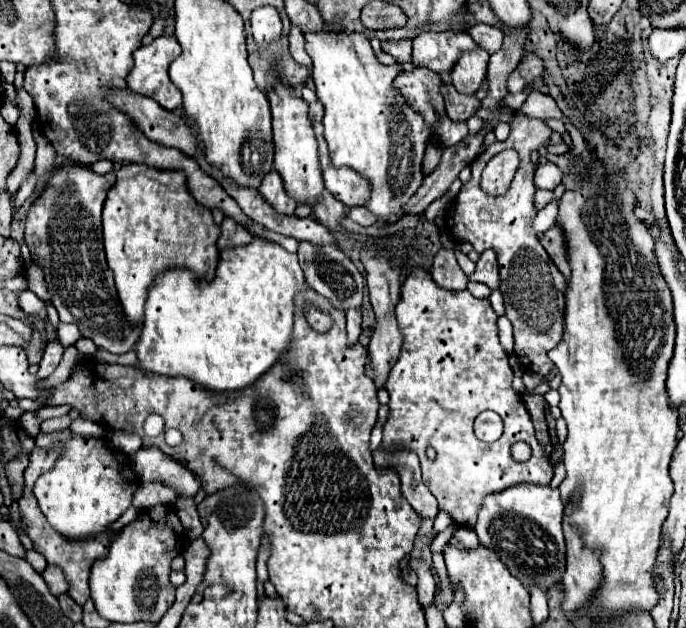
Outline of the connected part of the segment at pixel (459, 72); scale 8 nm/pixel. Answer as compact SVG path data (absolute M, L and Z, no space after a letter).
M476 49L476 53L464 53L460 61L456 63L456 69L452 69L452 85L466 95L474 95L480 87L480 83L486 77L490 53L486 49Z

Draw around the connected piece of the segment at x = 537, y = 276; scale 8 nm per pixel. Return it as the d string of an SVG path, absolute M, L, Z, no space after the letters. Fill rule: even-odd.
M514 113L512 133L504 143L494 143L488 147L484 155L480 155L470 167L472 177L462 185L454 203L446 211L446 227L454 241L468 241L476 251L492 249L498 255L500 263L500 291L504 295L506 317L514 325L514 353L522 361L524 369L546 377L552 371L552 361L548 359L548 349L556 347L562 339L564 331L564 305L566 305L566 279L556 269L540 239L534 235L532 221L536 217L534 211L534 165L530 161L530 153L538 149L544 141L550 139L550 129L542 119L528 119L522 113ZM504 149L516 149L520 153L520 169L504 195L488 195L480 189L480 173L484 165L497 153Z

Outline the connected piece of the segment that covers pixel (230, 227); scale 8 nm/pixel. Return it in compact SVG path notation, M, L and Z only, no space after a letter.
M224 217L220 227L222 227L222 233L218 239L218 249L238 247L238 245L246 245L252 241L252 235L248 233L248 229L244 229L244 225L236 225L232 217Z

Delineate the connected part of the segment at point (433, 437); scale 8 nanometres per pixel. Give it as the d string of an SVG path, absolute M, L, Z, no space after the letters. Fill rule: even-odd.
M422 267L410 273L402 285L402 299L396 305L398 327L404 335L402 351L392 367L386 391L390 393L390 415L384 425L384 441L388 449L410 449L416 451L422 465L422 479L432 495L438 499L442 511L446 511L458 525L474 527L478 509L486 495L498 493L508 485L516 483L538 483L548 485L552 481L554 467L550 465L544 447L534 437L534 425L528 417L522 397L512 387L512 369L508 365L508 353L502 349L498 341L498 315L494 313L488 299L476 299L470 291L448 291L440 289L428 271ZM484 409L496 411L504 421L504 433L494 443L484 443L474 435L474 419ZM516 441L524 441L532 447L532 457L526 463L516 463L510 457L510 447ZM432 447L436 451L434 459L428 459L426 449Z

